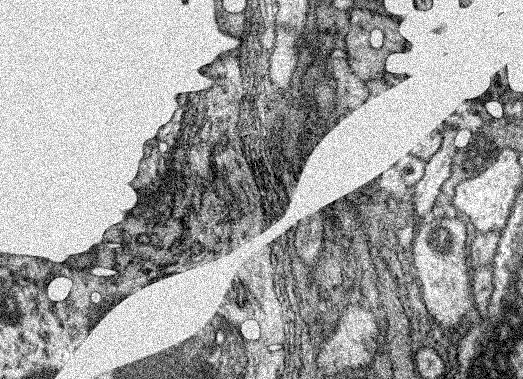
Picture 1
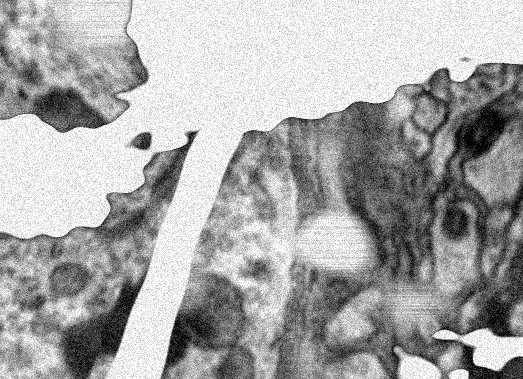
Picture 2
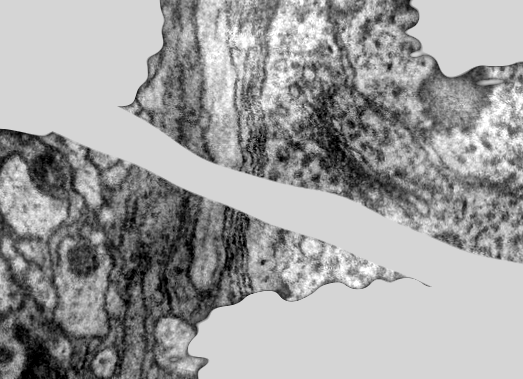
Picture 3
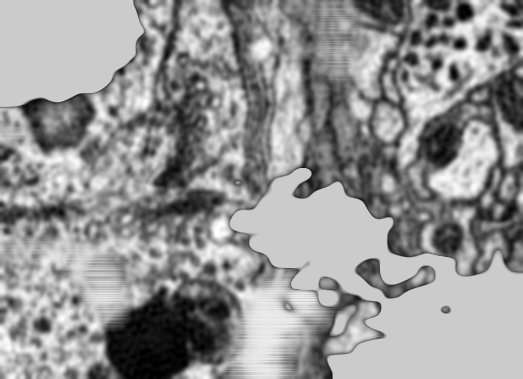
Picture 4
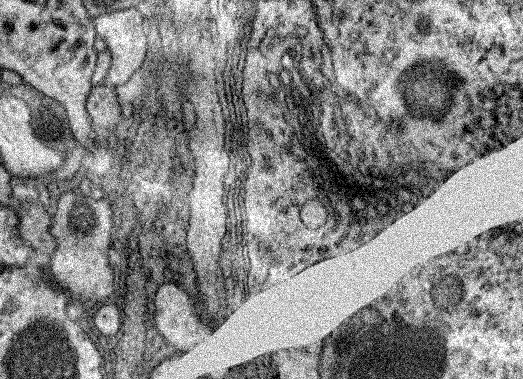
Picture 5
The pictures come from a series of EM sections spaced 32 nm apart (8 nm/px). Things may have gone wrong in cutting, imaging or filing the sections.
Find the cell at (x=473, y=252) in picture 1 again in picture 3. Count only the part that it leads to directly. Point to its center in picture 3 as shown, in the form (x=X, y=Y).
(x=33, y=250)

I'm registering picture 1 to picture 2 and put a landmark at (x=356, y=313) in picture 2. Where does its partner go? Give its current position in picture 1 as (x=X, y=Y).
(x=351, y=342)

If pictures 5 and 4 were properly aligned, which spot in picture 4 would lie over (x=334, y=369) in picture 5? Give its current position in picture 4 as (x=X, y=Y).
(x=229, y=334)

